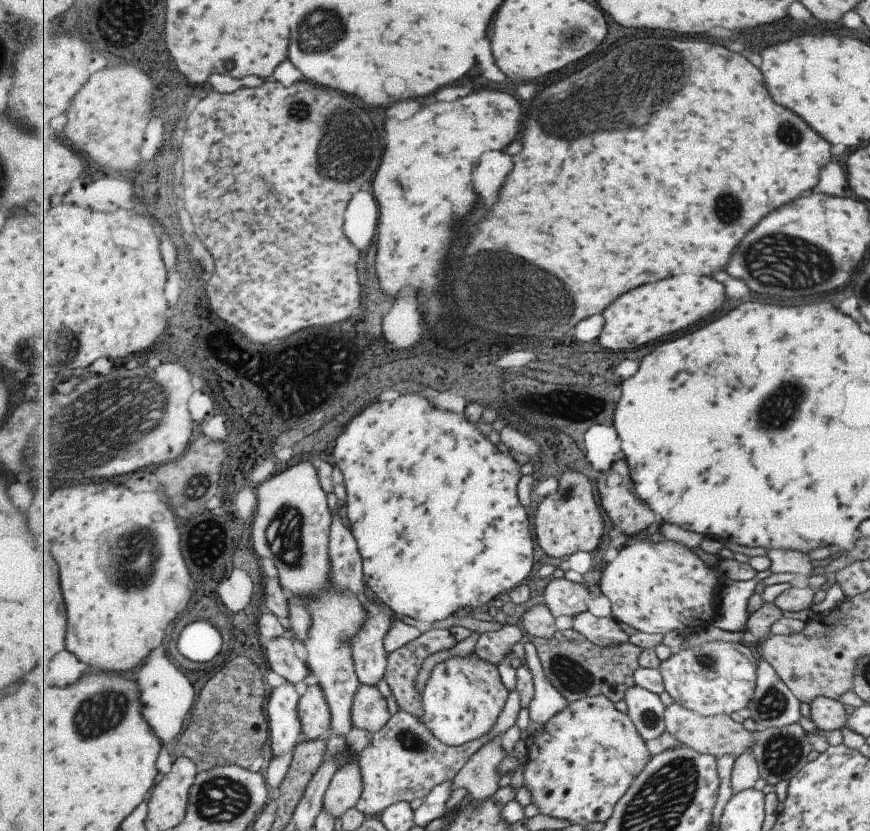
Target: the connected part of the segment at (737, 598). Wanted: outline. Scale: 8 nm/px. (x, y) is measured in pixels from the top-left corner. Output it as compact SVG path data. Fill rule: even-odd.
M760 578L741 582L724 579L719 592L718 614L712 625L748 635L749 601L755 594L755 586L759 581Z

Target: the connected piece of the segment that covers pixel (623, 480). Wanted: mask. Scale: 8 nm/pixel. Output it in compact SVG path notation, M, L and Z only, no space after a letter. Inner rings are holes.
M617 462L607 472L596 477L601 504L610 520L626 536L635 536L647 530L659 516L636 493L627 462Z

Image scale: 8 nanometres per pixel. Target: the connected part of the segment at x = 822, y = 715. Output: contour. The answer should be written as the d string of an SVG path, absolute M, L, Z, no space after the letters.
M827 697L814 698L809 704L810 720L818 730L841 730L846 724L845 708Z

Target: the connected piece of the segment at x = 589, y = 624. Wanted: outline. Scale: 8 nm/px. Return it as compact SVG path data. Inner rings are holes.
M587 610L573 618L572 626L593 644L606 649L629 642L629 634L623 628L619 629L619 621L614 617L600 617Z

